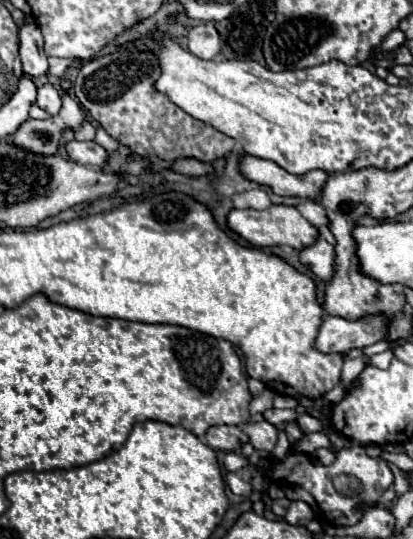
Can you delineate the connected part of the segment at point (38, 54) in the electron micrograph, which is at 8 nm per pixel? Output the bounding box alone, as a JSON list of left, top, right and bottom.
[18,23,48,75]

